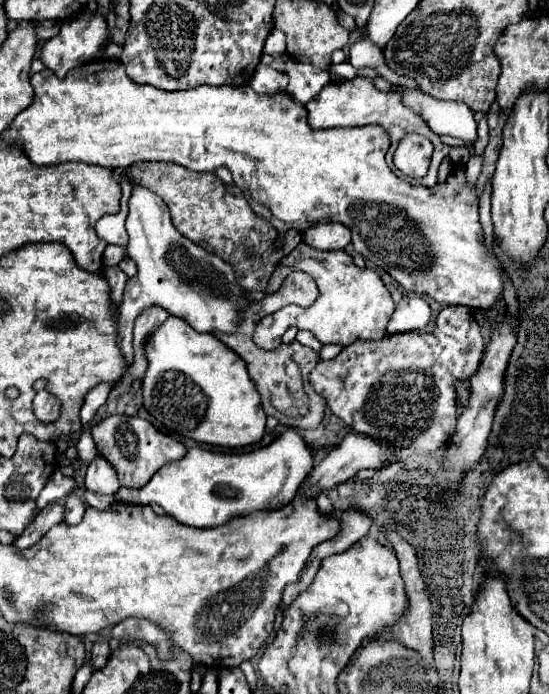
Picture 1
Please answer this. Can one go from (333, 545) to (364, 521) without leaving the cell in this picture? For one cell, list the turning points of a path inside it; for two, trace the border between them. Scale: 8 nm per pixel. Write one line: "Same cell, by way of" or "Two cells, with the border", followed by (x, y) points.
Same cell, by way of (351, 535)

